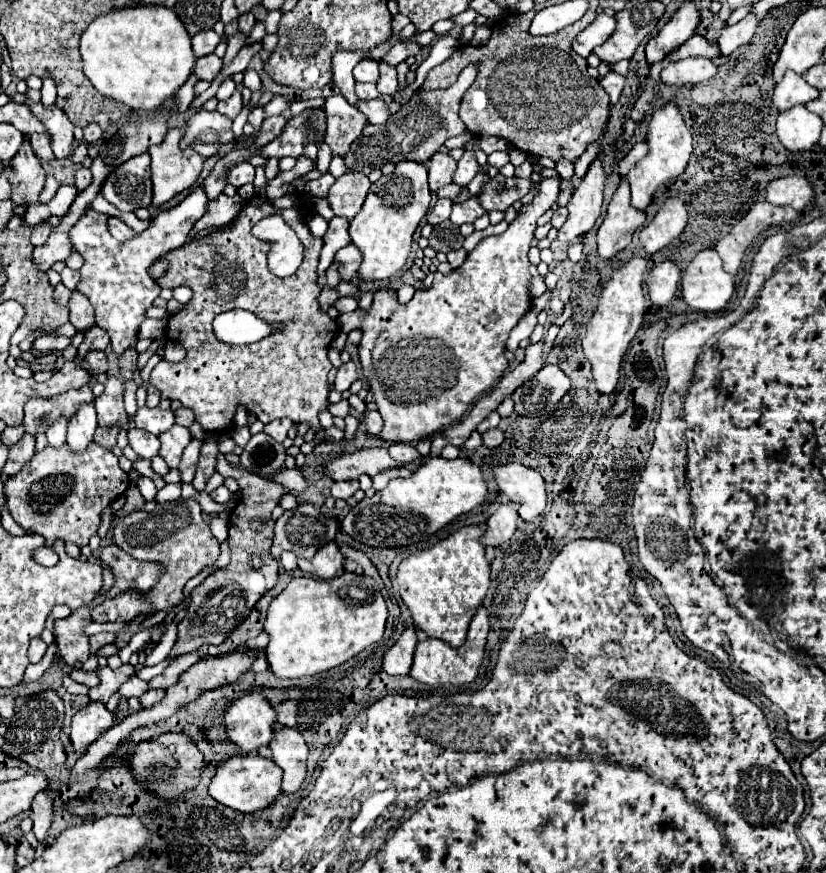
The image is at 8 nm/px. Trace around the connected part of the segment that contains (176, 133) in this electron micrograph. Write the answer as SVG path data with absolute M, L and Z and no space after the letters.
M171 128L161 144L155 144L155 146L149 148L149 154L151 154L151 182L153 182L153 200L151 200L149 210L161 208L175 194L191 188L195 184L201 168L203 168L203 158L199 154L195 154L191 148L187 148L187 150L179 148L179 140L183 138L183 134L185 134L185 128Z

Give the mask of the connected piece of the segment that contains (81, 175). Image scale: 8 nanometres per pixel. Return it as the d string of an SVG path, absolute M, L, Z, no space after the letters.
M79 168L79 170L75 172L75 188L77 188L79 192L83 192L89 184L91 184L91 170L89 170L89 168Z

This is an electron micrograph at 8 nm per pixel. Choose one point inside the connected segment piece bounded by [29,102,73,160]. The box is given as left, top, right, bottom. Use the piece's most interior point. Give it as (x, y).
(60, 130)

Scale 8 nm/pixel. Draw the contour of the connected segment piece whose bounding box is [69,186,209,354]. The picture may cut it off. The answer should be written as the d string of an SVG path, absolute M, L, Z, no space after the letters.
M197 186L181 204L177 204L171 210L159 212L149 230L145 230L143 234L125 244L117 242L109 234L107 230L109 216L95 212L91 208L87 208L81 220L77 220L77 224L69 230L73 250L79 252L85 260L83 268L79 270L81 280L77 284L77 290L83 292L93 304L95 322L111 336L111 348L115 350L115 354L123 354L125 348L137 342L137 332L141 322L145 320L145 310L153 304L153 300L161 292L157 282L147 274L149 264L167 254L169 250L181 248L187 242L193 224L207 214L207 206L209 206L207 194L203 186Z

